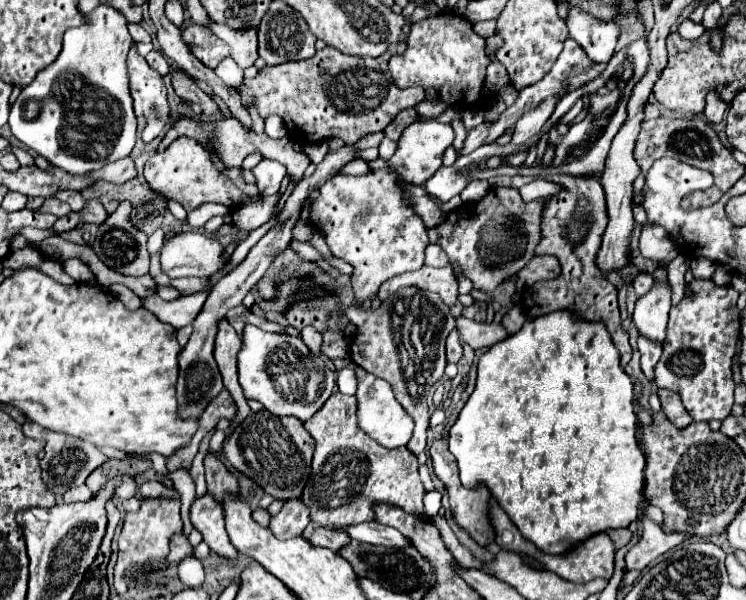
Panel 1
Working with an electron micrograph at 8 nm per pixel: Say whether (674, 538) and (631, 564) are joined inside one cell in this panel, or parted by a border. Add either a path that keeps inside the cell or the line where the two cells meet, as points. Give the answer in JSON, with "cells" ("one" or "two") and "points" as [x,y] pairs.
{"cells":"one","points":[[632,558]]}

